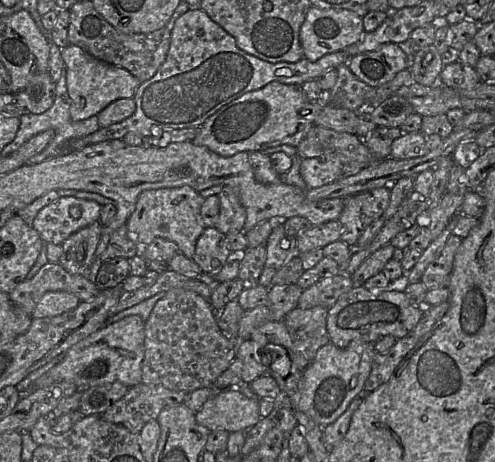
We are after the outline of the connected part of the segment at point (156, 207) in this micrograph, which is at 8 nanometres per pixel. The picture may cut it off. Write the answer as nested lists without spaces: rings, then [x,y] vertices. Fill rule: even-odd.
[[[190,186],[159,188],[143,191],[136,202],[135,210],[125,223],[127,235],[140,248],[150,244],[156,237],[176,243],[179,253],[168,262],[168,269],[182,275],[200,274],[201,268],[193,260],[196,242],[204,230],[200,216],[205,198]]]

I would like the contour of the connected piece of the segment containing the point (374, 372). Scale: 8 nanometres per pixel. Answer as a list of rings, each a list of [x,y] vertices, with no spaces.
[[[409,334],[397,339],[395,344],[385,353],[375,353],[371,365],[371,372],[365,381],[365,393],[371,393],[382,383],[386,382],[403,358],[417,344],[419,339]]]

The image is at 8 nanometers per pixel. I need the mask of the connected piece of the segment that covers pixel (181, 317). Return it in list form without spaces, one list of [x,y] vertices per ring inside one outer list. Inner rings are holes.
[[[187,289],[169,290],[145,322],[142,383],[183,392],[212,387],[236,358],[236,345],[221,332],[208,299]]]

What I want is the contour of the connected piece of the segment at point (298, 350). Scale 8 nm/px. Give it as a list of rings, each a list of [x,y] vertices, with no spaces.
[[[297,306],[283,319],[292,338],[289,373],[304,372],[317,351],[330,342],[326,328],[327,312],[328,309],[322,306],[308,309]]]

